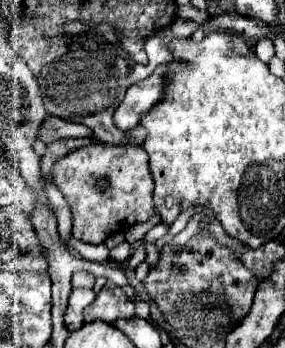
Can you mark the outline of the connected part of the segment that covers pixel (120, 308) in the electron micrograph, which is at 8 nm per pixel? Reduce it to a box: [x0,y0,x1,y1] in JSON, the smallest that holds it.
[84,282,136,324]

